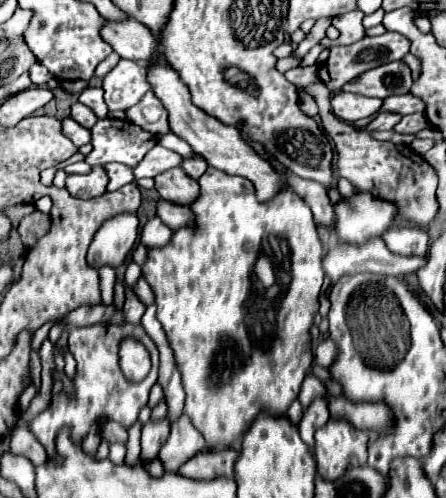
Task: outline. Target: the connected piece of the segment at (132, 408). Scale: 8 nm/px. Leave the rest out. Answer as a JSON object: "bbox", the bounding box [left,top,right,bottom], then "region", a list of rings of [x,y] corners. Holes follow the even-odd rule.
{"bbox":[28,323,158,463],"region":[[[122,323],[122,325],[92,325],[92,327],[70,327],[68,349],[76,359],[76,375],[72,379],[74,393],[58,393],[52,397],[52,403],[46,411],[42,411],[36,419],[28,423],[30,431],[38,439],[38,443],[46,449],[46,457],[50,463],[64,463],[64,457],[56,451],[56,435],[62,429],[70,431],[70,439],[74,445],[82,445],[84,437],[90,433],[94,425],[102,425],[104,421],[116,421],[124,429],[130,429],[136,423],[140,409],[146,405],[150,389],[158,381],[158,353],[154,341],[144,333],[140,325]],[[122,337],[138,339],[152,357],[152,369],[148,377],[140,383],[128,381],[118,367],[118,343]]]}

